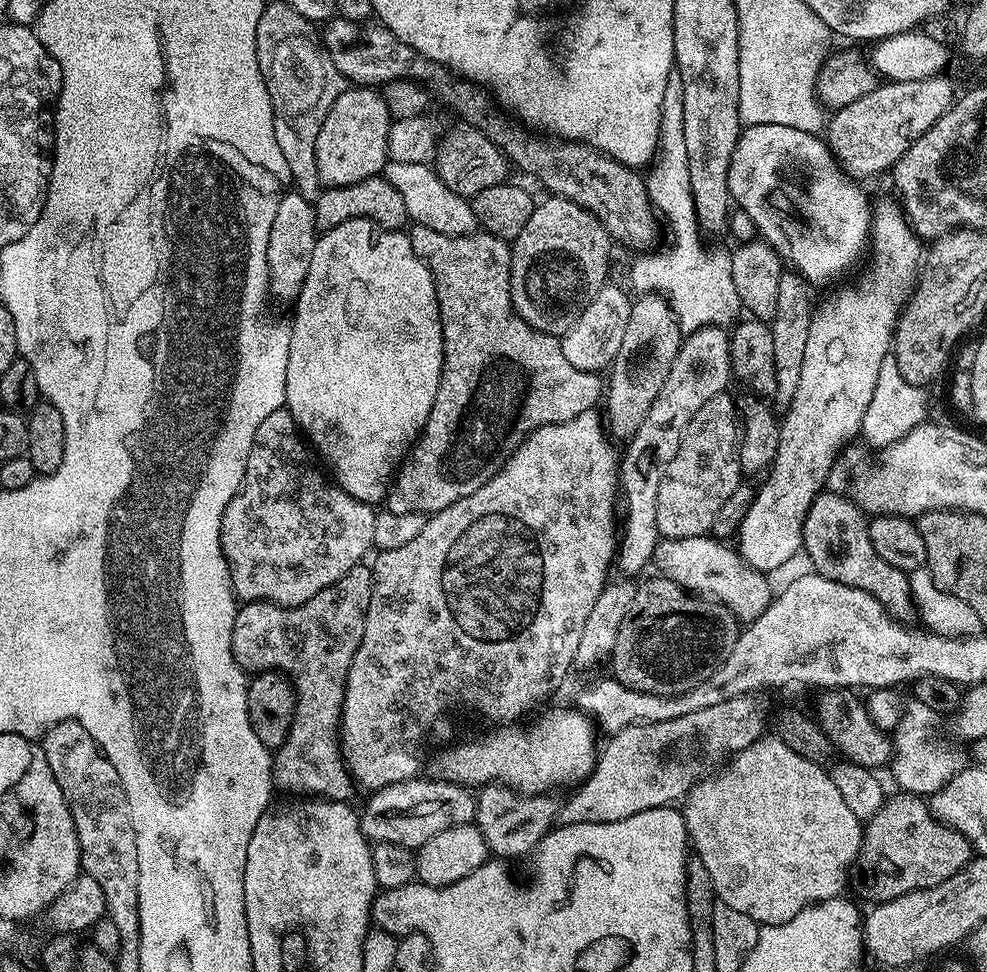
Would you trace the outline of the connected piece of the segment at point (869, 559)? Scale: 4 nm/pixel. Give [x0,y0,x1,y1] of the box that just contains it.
[803,490,916,621]

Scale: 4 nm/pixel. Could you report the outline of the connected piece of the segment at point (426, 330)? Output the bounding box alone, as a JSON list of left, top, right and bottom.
[284,220,444,506]

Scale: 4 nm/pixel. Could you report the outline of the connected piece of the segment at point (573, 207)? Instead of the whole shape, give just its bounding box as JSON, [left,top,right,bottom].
[510,196,614,338]

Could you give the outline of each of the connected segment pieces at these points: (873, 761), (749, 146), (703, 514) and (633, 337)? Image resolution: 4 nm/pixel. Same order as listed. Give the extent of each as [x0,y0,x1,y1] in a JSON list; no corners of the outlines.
[[814,688,894,770],[728,125,873,285],[658,394,742,540],[606,294,682,441]]

